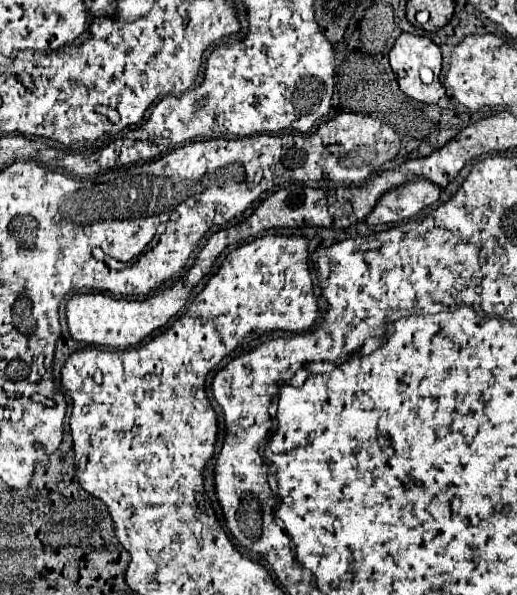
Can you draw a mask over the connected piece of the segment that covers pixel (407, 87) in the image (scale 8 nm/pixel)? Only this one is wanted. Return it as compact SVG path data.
M401 34L389 52L389 62L397 76L399 88L413 100L419 100L425 104L437 104L439 98L445 96L445 86L439 80L441 50L431 38L415 36L415 34Z

